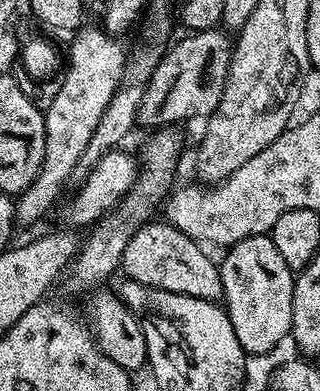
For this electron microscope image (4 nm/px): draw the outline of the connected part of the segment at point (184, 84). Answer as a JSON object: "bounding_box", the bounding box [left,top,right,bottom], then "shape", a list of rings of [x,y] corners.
{"bounding_box":[136,28,233,127],"shape":[[[219,28],[192,31],[184,36],[188,37],[177,45],[176,42],[169,44],[158,67],[154,67],[154,75],[150,75],[146,83],[136,115],[141,126],[176,127],[179,121],[187,123],[196,117],[209,118],[222,99],[232,63],[233,38]]]}

